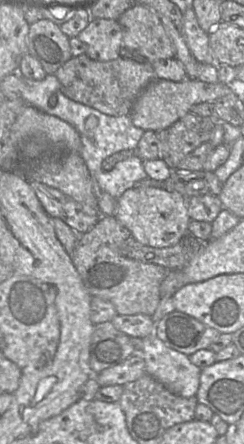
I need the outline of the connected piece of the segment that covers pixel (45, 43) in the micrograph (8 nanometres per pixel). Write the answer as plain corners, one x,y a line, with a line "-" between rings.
45,18
29,25
27,46
46,74
54,74
72,57
69,37
59,25

